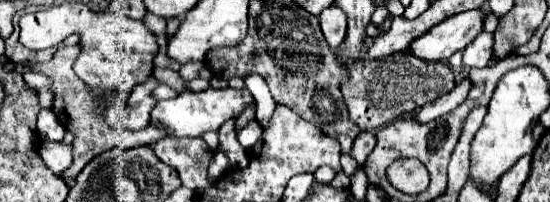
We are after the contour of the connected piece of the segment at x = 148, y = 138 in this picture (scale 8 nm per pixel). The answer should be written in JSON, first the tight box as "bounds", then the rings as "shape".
{"bounds":[32,46,166,180],"shape":[[[80,46],[60,48],[60,50],[54,54],[52,60],[40,62],[38,66],[36,66],[36,64],[32,66],[32,72],[38,72],[38,74],[44,74],[44,76],[50,78],[50,82],[52,82],[52,84],[50,84],[50,92],[52,92],[52,96],[54,96],[52,112],[58,114],[60,122],[64,124],[64,128],[74,134],[74,148],[72,148],[72,152],[74,152],[74,162],[72,162],[72,166],[62,174],[64,180],[70,178],[70,176],[72,176],[72,178],[78,176],[78,174],[82,172],[82,168],[84,168],[92,158],[96,158],[98,154],[102,154],[102,152],[106,152],[106,150],[112,150],[112,148],[116,148],[116,146],[118,146],[118,148],[152,146],[154,142],[158,142],[160,138],[166,136],[166,132],[162,132],[162,128],[156,128],[156,126],[146,126],[144,130],[138,130],[138,132],[130,132],[130,130],[120,130],[120,132],[118,132],[118,130],[110,128],[106,116],[96,114],[94,104],[96,104],[98,96],[96,96],[96,94],[74,74],[74,70],[72,70],[72,64],[74,64],[74,60],[78,58],[78,54],[80,54]]]}

